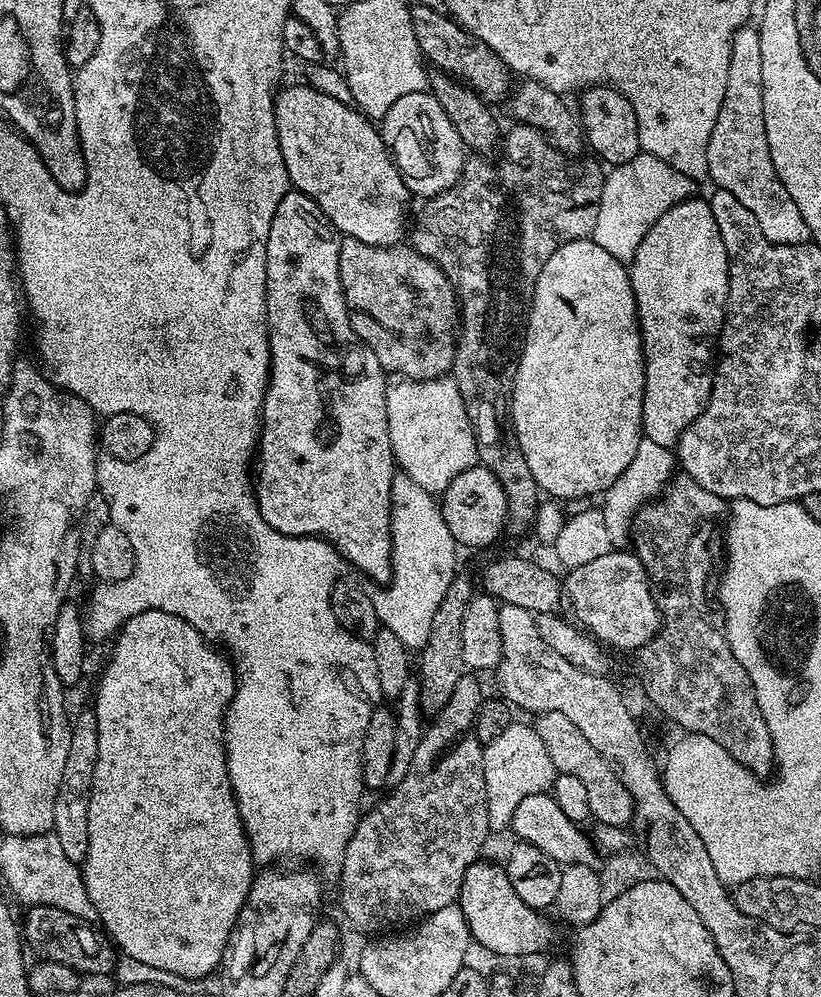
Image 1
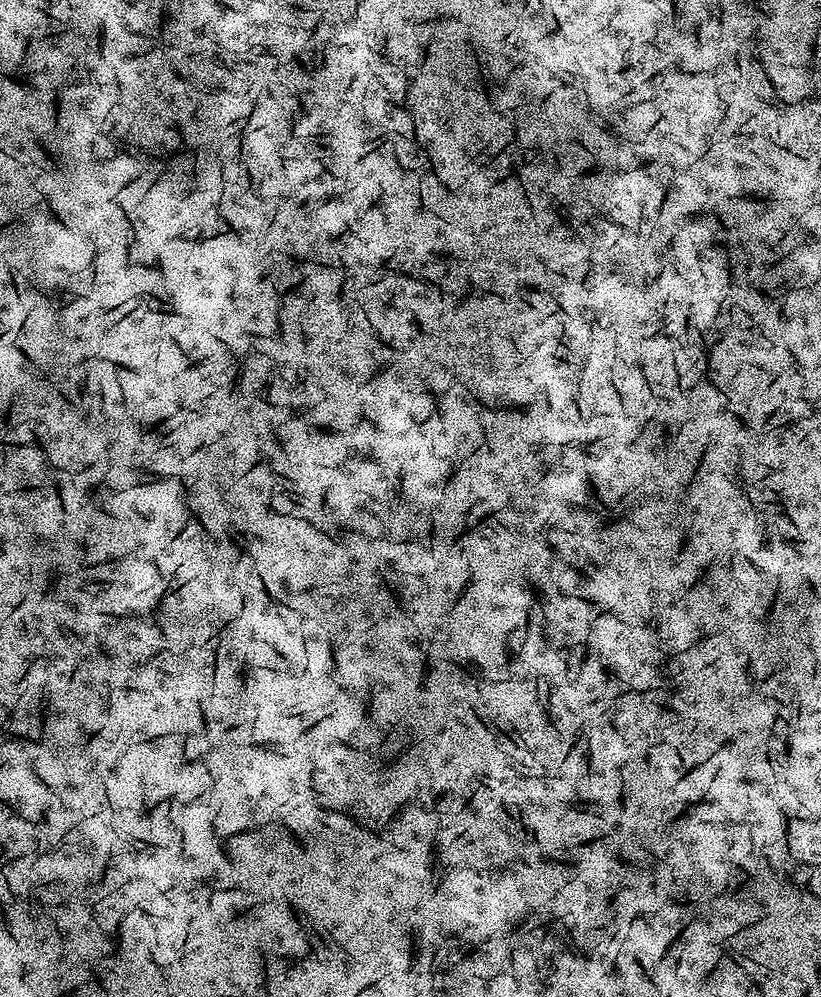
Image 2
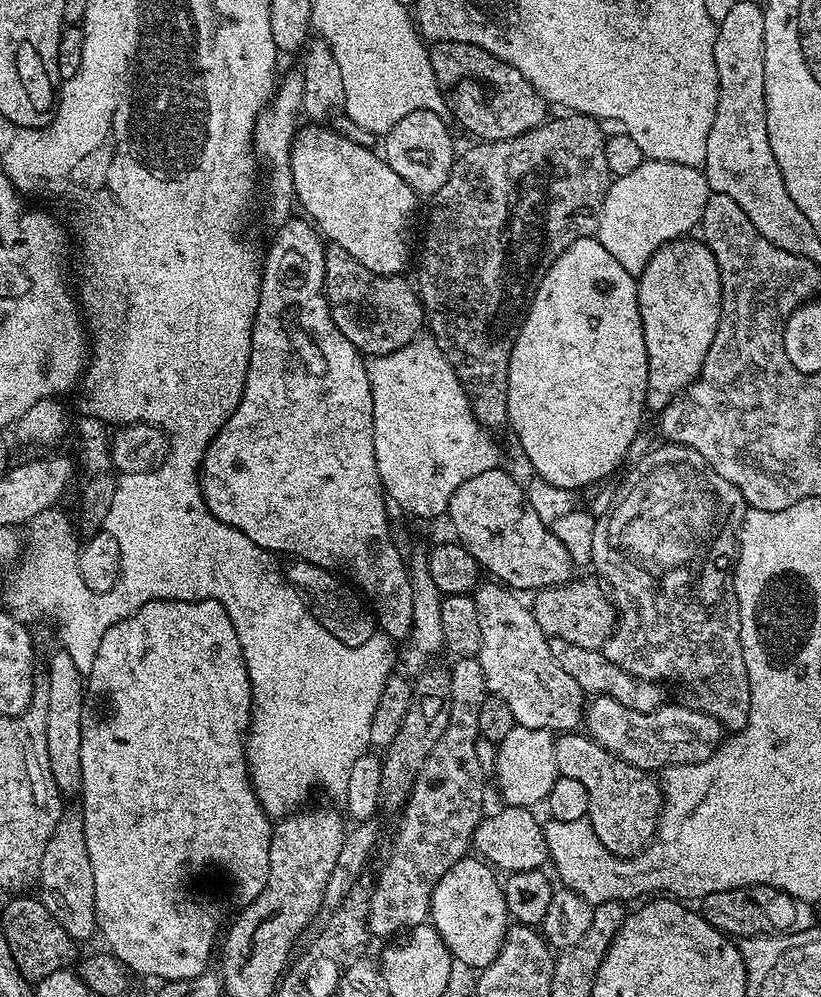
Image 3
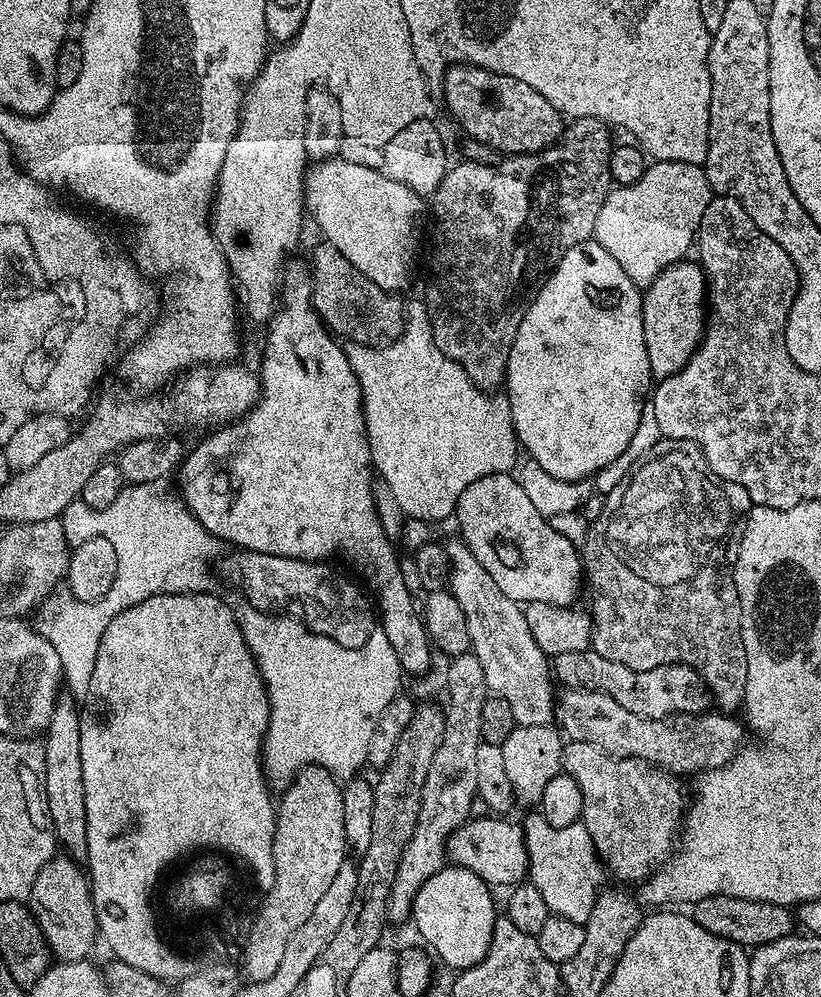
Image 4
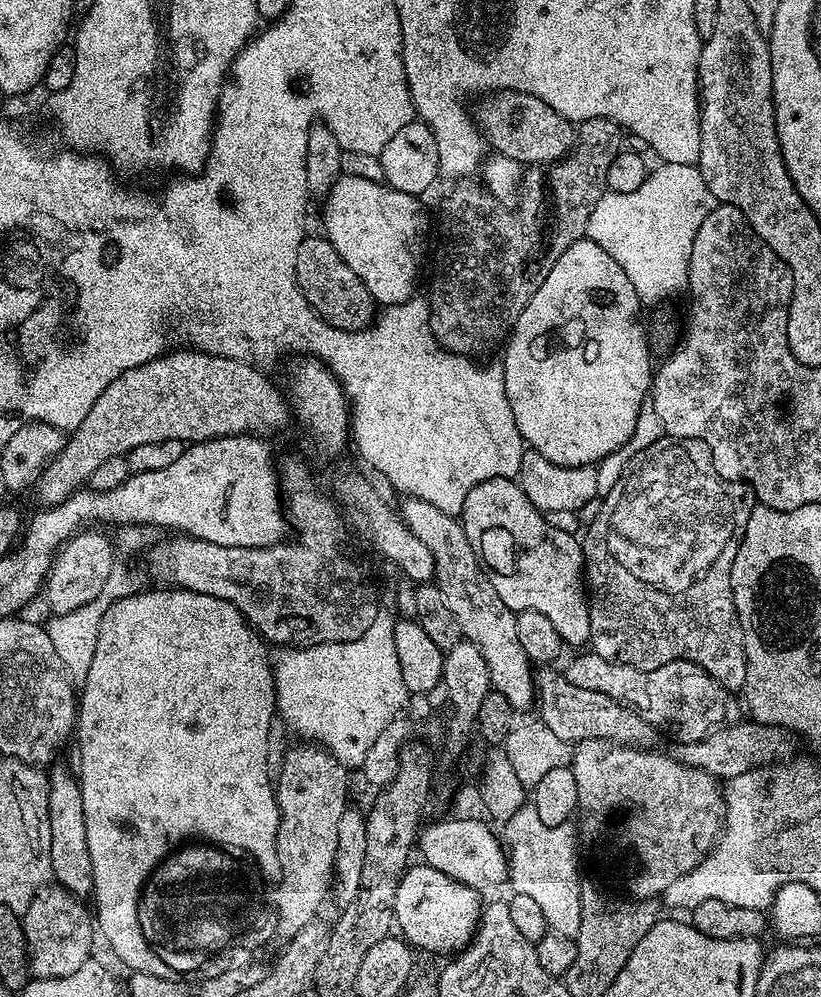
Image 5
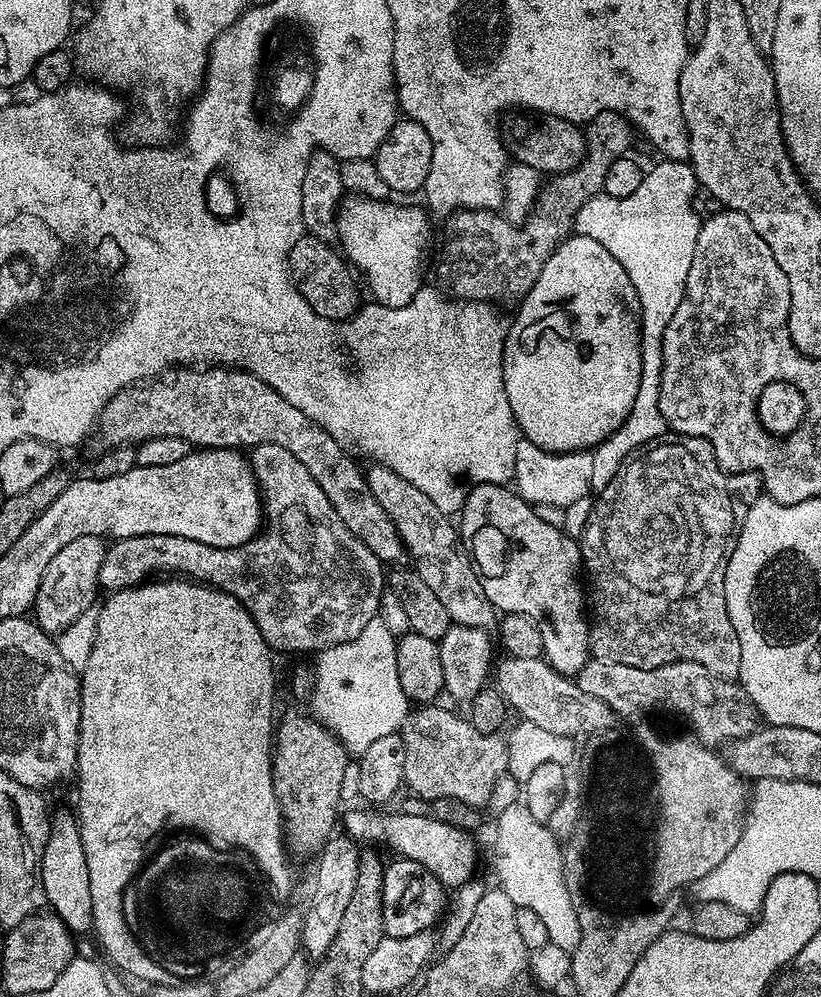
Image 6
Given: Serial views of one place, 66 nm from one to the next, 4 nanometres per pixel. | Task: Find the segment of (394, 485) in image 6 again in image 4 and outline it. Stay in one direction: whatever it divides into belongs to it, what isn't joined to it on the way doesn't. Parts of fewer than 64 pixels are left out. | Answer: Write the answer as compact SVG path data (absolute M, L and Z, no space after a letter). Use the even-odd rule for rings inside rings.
M463 539L447 541L450 571L447 587L458 600L458 606L466 614L466 626L470 626L470 652L475 660L482 662L482 674L486 678L489 689L495 695L505 699L516 718L532 718L535 712L541 712L541 717L548 718L554 712L554 696L548 692L536 692L535 676L549 675L550 664L543 655L538 654L534 638L530 634L530 626L526 626L524 609L517 601L511 600L490 574L474 558L474 554L464 543ZM514 671L522 679L528 680L523 684L520 680L511 680L508 672Z

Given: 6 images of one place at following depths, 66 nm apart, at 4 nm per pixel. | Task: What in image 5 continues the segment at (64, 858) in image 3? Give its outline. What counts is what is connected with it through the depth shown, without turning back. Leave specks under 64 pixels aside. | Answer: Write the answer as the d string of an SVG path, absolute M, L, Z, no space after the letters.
M45 886L22 913L24 940L28 944L28 971L35 979L49 980L74 974L93 955L94 920L81 901L59 886Z

